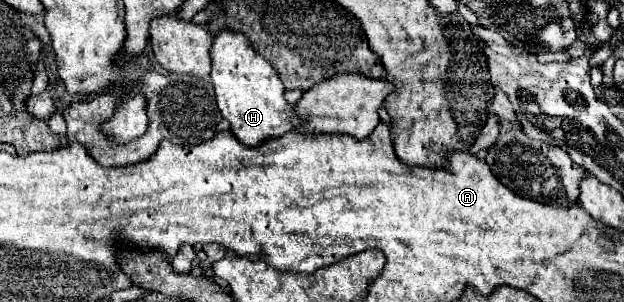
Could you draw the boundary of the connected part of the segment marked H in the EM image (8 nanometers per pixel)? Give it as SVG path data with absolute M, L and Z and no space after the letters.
M222 28L214 34L210 48L212 56L212 86L222 116L230 122L234 136L248 146L258 146L268 138L286 134L298 128L300 122L294 116L294 106L284 100L284 86L274 68L250 46L248 38L236 30Z

